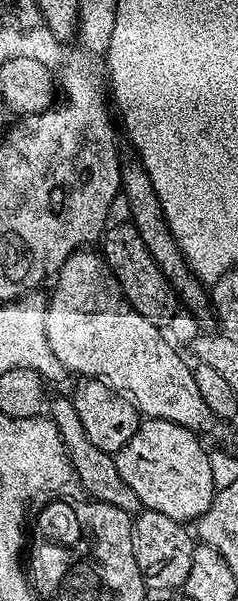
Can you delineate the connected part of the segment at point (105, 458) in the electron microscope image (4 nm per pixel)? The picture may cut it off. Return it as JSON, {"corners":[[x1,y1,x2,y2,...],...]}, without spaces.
{"corners":[[68,396,57,397,54,401,52,398,47,405,47,416,55,423,65,444,65,453,69,456,72,472,76,480,77,477,81,480,82,487,89,492,88,496,95,501,111,503,111,507,123,507,123,511,131,515,140,513,143,506,139,495,135,495,135,491,131,491,131,487,127,487,127,483,119,475,114,454,104,453,99,447,95,447,95,443,91,443,91,439,87,439,83,422,79,420,79,411,75,411,72,400]]}

